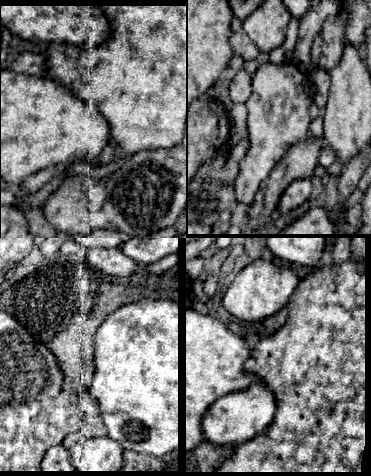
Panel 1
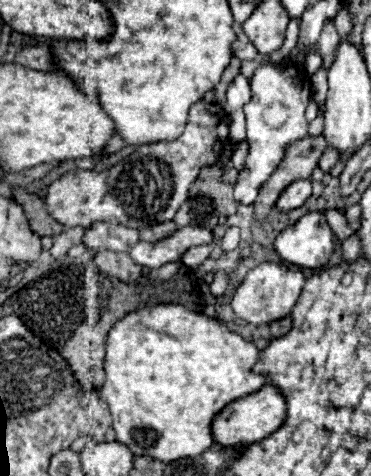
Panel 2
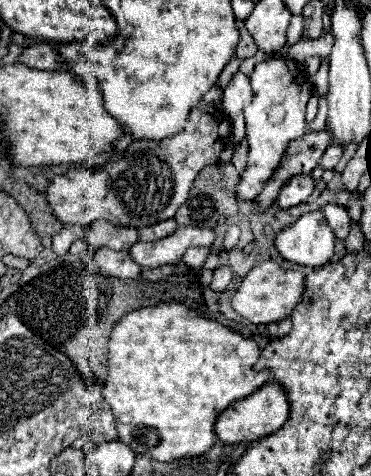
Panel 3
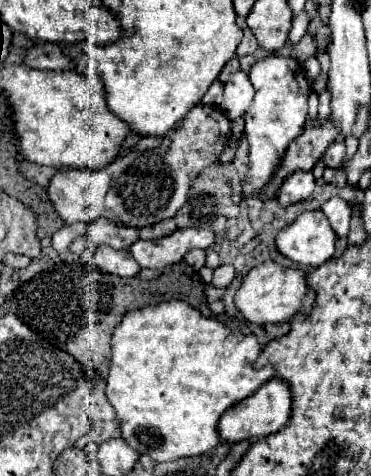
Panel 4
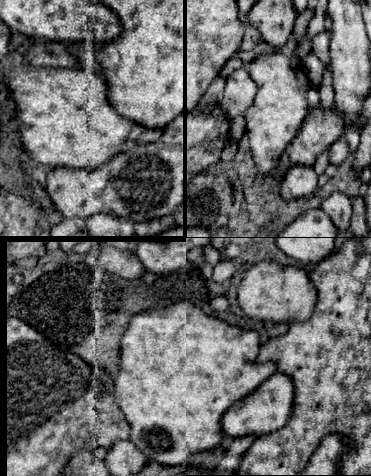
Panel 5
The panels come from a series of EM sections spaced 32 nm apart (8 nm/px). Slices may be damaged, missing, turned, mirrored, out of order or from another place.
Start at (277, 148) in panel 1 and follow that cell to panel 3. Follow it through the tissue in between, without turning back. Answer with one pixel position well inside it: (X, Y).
(277, 115)

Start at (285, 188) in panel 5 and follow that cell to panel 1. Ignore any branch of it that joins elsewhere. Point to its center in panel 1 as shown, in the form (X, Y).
(296, 196)

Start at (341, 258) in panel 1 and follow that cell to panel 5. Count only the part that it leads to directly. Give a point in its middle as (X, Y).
(359, 229)

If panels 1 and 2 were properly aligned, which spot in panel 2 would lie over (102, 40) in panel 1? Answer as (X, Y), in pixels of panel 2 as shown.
(102, 34)

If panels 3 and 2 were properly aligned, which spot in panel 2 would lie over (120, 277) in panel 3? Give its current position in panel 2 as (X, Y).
(120, 277)

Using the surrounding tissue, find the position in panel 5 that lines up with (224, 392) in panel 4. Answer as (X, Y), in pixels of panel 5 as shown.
(223, 390)

